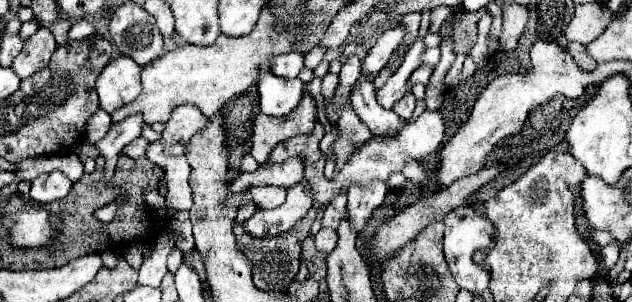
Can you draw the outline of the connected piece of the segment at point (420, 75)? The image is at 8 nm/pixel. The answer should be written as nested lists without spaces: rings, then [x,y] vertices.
[[[421,65],[421,67],[417,67],[417,69],[413,71],[411,79],[409,79],[410,90],[412,86],[417,83],[427,85],[431,75],[433,75],[433,71],[435,71],[435,67],[431,67],[431,65]]]

